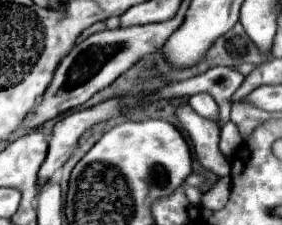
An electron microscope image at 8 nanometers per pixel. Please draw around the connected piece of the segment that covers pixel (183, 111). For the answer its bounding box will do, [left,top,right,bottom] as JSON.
[175,103,229,177]

